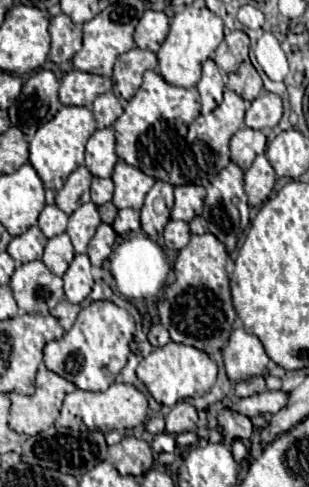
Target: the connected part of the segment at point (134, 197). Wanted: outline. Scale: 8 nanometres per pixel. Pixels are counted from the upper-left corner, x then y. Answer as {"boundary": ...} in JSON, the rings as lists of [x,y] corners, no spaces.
{"boundary":[[[122,159],[116,163],[114,173],[112,173],[112,181],[116,185],[114,191],[114,199],[112,203],[118,209],[124,207],[132,207],[132,209],[140,209],[144,203],[146,193],[152,189],[152,185],[156,183],[154,177],[142,173],[140,169],[124,163]]]}

